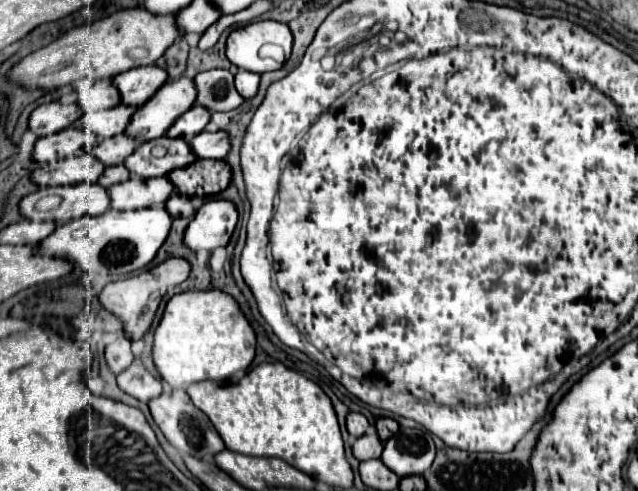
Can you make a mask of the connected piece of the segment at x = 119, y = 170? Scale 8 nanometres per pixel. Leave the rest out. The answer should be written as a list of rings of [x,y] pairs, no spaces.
[[[110,166],[110,168],[106,168],[104,174],[100,176],[98,184],[104,186],[104,188],[110,188],[110,186],[114,186],[114,184],[120,184],[120,182],[128,180],[128,178],[130,178],[130,174],[126,174],[126,168],[124,168],[124,166]]]

